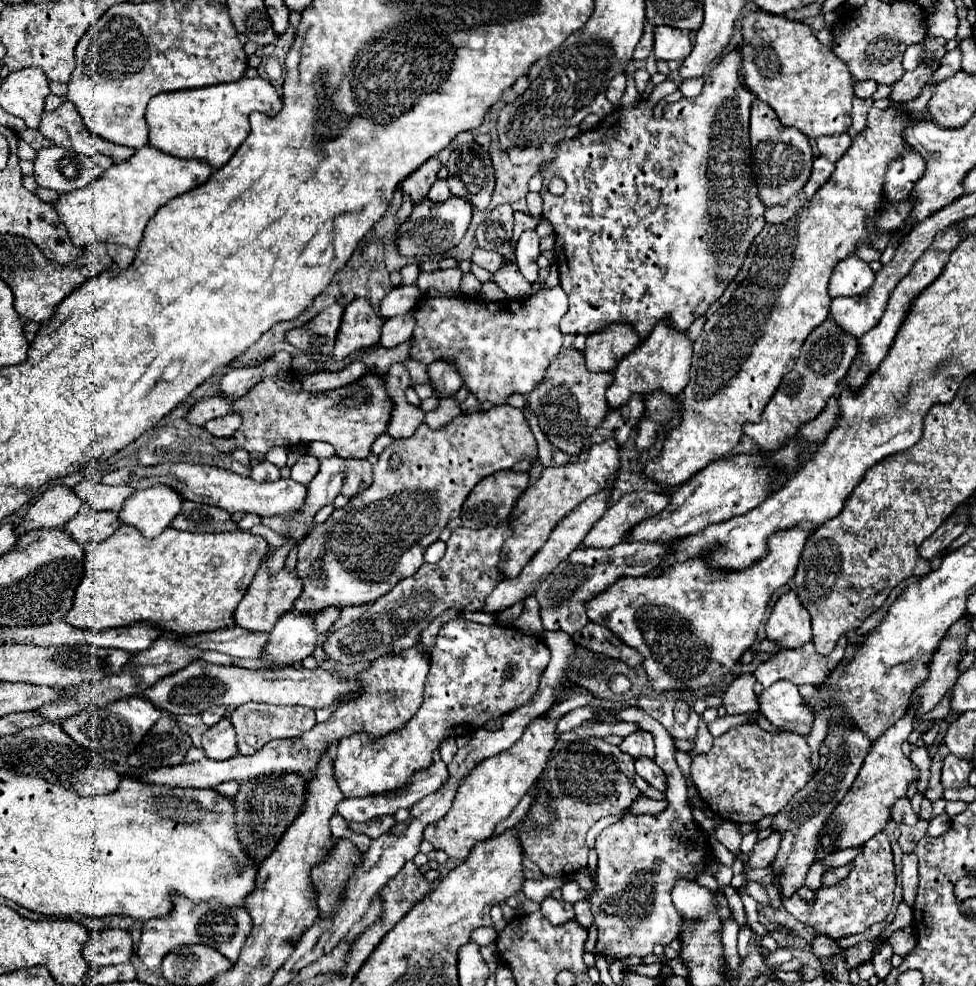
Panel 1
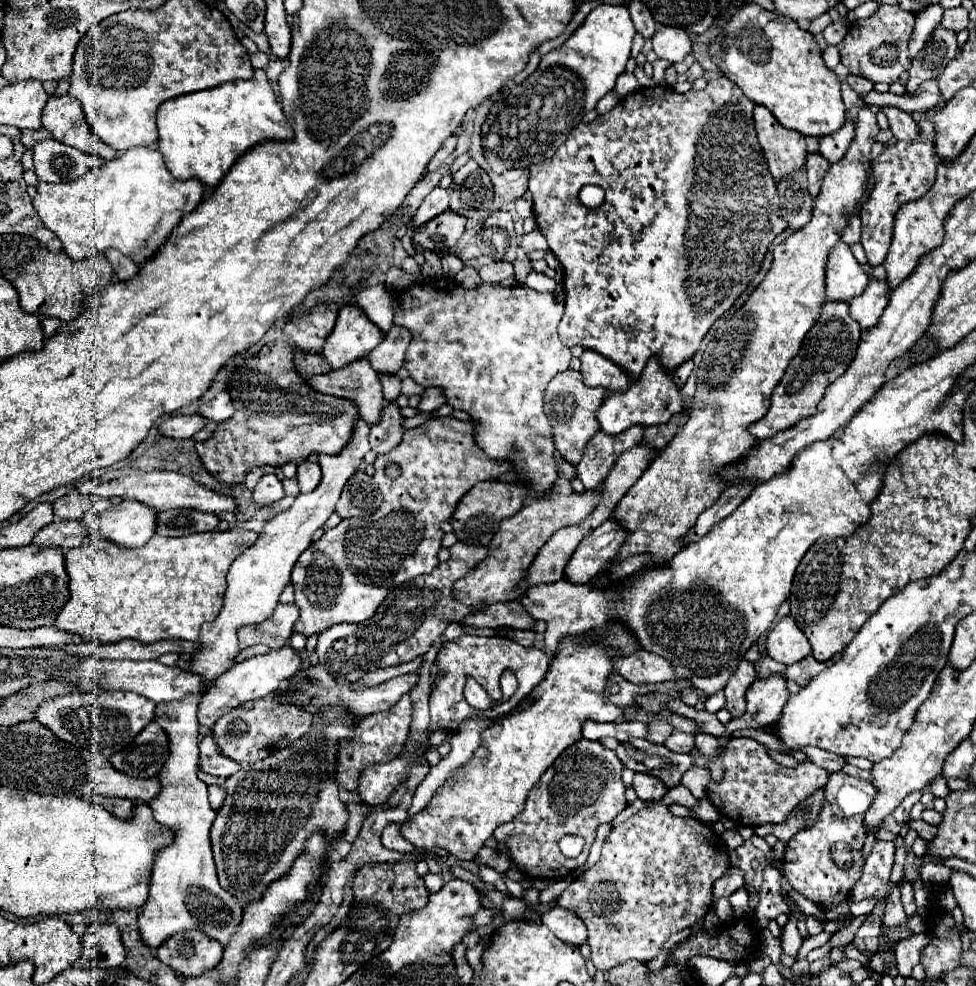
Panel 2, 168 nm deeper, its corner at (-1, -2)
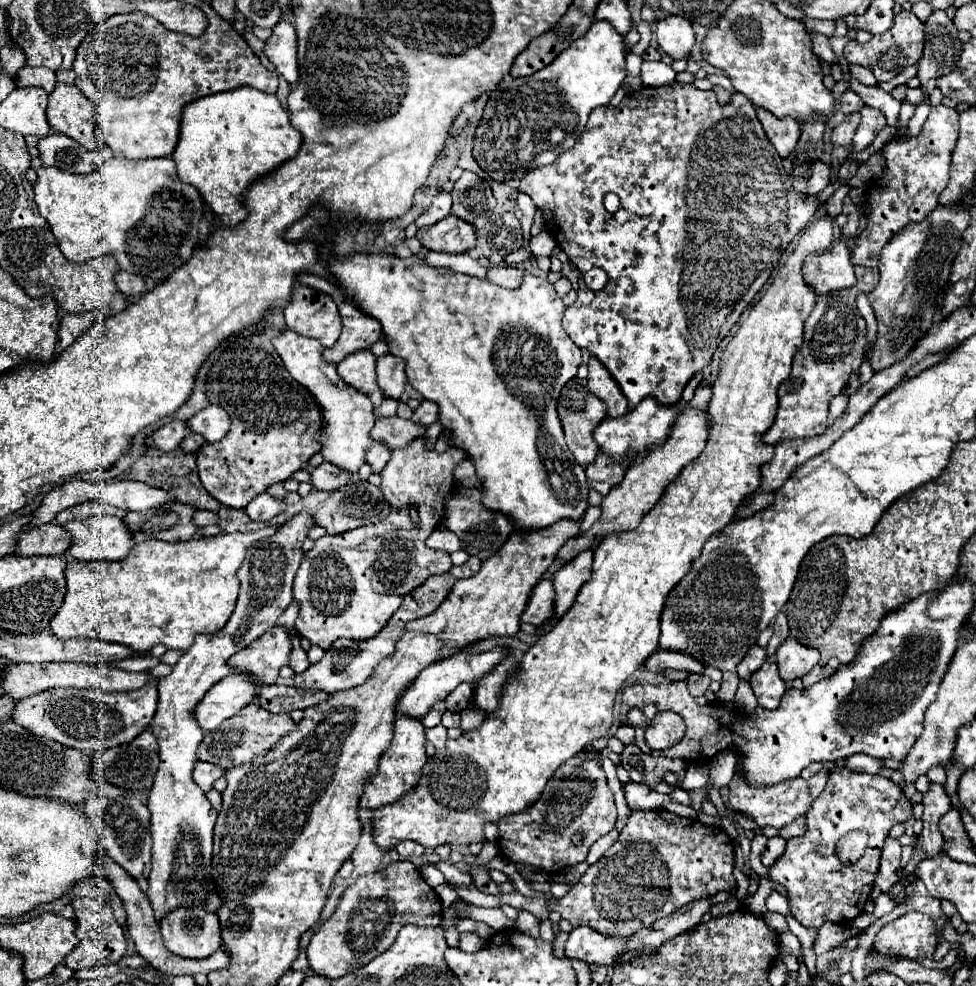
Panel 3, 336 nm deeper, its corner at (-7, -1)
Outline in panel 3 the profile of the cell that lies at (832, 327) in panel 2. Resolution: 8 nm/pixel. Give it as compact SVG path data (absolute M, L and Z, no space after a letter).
M854 266L854 272L856 272L858 282L856 282L856 286L852 286L852 290L838 290L836 294L822 294L822 296L816 298L816 306L804 322L804 342L794 356L792 372L778 386L778 414L776 414L772 428L764 434L766 444L776 446L776 442L786 442L788 438L808 438L808 436L824 434L830 400L840 394L840 390L846 386L850 374L860 368L862 352L864 352L864 346L866 346L866 322L856 308L856 296L860 292L866 292L866 294L872 292L880 276L878 276L878 268Z

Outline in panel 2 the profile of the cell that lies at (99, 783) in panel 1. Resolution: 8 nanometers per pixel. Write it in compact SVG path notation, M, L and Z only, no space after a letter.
M92 795L92 797L90 797L90 801L92 801L94 805L102 803L102 807L104 807L104 809L108 809L108 811L112 811L112 813L114 813L116 817L122 817L122 819L130 817L130 809L132 809L132 801L130 801L130 799L120 799L120 797L102 797L102 795Z

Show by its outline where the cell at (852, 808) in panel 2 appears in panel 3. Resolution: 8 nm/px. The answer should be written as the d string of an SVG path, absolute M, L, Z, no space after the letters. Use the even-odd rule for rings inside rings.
M836 768L830 774L830 780L824 788L824 792L812 802L806 820L808 820L808 830L802 838L790 838L784 854L770 866L768 870L768 880L780 884L788 892L788 904L790 904L790 914L806 928L820 928L824 922L834 922L834 924L844 924L848 920L854 920L864 912L864 906L868 902L868 896L874 886L874 878L878 874L880 866L880 852L884 846L884 840L888 838L888 832L892 826L906 822L912 816L912 804L904 796L902 786L894 784L890 778L884 778L880 774L860 774L852 772L850 768ZM850 830L866 830L870 840L864 856L856 864L842 864L840 858L836 856L836 844L838 840L850 832Z

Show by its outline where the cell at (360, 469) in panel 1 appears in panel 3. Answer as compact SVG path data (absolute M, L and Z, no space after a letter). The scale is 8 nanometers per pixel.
M354 480L346 486L342 486L340 490L330 492L324 502L320 496L322 496L322 492L312 490L310 500L316 502L316 506L312 508L312 514L316 514L316 524L322 526L326 530L326 534L344 534L348 530L354 530L354 528L360 528L360 526L366 526L372 522L380 522L392 512L388 502L384 500L380 488L372 486L368 482L362 482L362 480Z

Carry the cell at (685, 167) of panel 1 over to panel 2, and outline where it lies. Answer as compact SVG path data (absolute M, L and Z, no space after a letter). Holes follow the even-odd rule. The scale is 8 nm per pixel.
M726 77L708 81L706 89L702 89L702 91L688 91L682 95L670 87L660 87L660 85L640 87L634 93L630 93L628 97L620 99L612 111L598 115L592 123L580 123L574 131L570 131L566 143L562 143L562 147L558 147L558 151L554 153L552 159L544 159L540 163L530 165L528 189L532 191L534 201L536 201L534 217L536 217L538 229L546 237L550 251L556 255L560 265L564 265L566 311L558 325L558 333L566 347L580 345L584 349L598 351L604 357L618 363L622 369L626 369L632 375L632 379L636 379L642 373L646 361L652 355L658 355L662 365L672 371L698 351L700 341L706 335L706 331L712 327L712 323L724 311L728 311L732 307L732 303L740 297L740 293L754 279L768 245L774 241L774 237L780 231L786 229L786 221L778 213L776 183L774 183L770 171L766 169L766 161L762 157L762 151L760 151L760 145L756 139L752 109L754 109L754 103L750 103L750 99L746 99L742 95L740 87ZM584 185L598 185L604 189L606 199L600 207L590 209L578 201L578 191ZM690 227L698 229L696 235L686 235Z

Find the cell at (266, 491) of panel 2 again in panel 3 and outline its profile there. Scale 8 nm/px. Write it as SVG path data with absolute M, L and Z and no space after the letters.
M268 492L256 496L248 506L246 506L246 514L248 518L252 518L254 522L266 522L270 518L274 518L278 512L282 512L286 508L284 502L274 500Z

